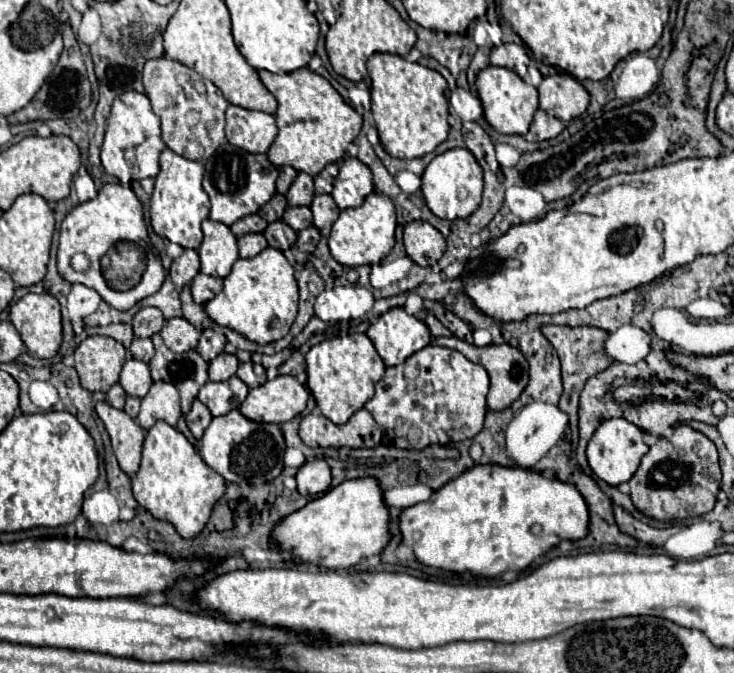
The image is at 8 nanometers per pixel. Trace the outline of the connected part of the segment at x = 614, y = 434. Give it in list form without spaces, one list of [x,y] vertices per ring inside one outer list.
[[[608,419],[608,421],[602,421],[600,427],[594,431],[586,447],[586,457],[594,475],[598,475],[608,485],[620,485],[620,483],[626,483],[636,473],[638,463],[646,451],[648,451],[648,445],[642,441],[642,431],[636,429],[636,425],[624,419]]]

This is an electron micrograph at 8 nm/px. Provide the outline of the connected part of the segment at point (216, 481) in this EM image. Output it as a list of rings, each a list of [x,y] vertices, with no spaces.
[[[156,421],[146,433],[142,463],[132,479],[136,501],[148,509],[156,519],[168,521],[184,539],[194,539],[208,523],[210,511],[224,495],[224,479],[210,469],[188,439],[164,421]]]

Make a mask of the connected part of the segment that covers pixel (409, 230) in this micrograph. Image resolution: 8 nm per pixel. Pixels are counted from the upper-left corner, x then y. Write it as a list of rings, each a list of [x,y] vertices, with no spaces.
[[[412,221],[404,227],[404,245],[408,257],[422,267],[436,265],[446,249],[444,235],[426,221]]]

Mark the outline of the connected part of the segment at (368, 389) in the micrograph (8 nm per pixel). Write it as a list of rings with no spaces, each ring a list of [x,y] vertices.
[[[364,333],[334,337],[314,345],[306,355],[306,365],[306,385],[312,391],[322,415],[336,425],[346,423],[358,409],[364,407],[368,399],[374,397],[374,385],[382,379],[386,371],[384,361],[374,349],[374,343]]]

